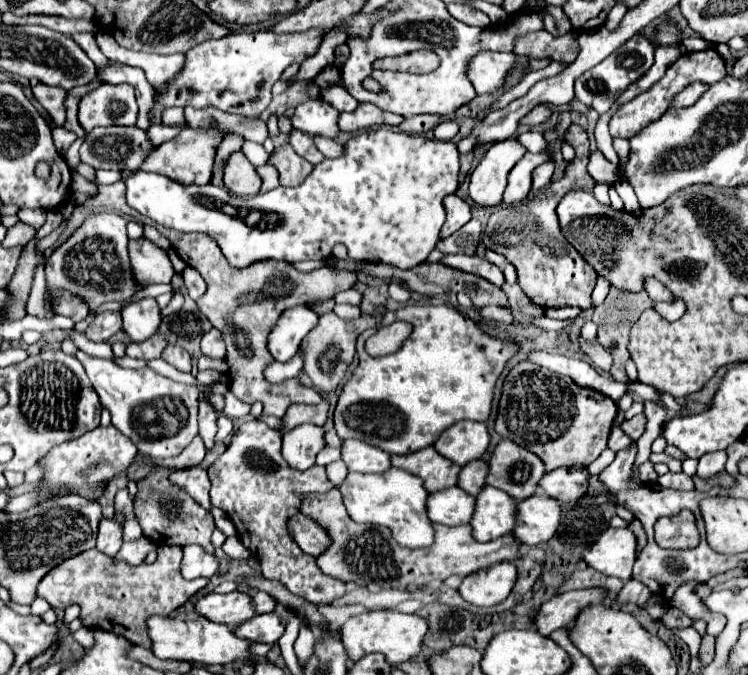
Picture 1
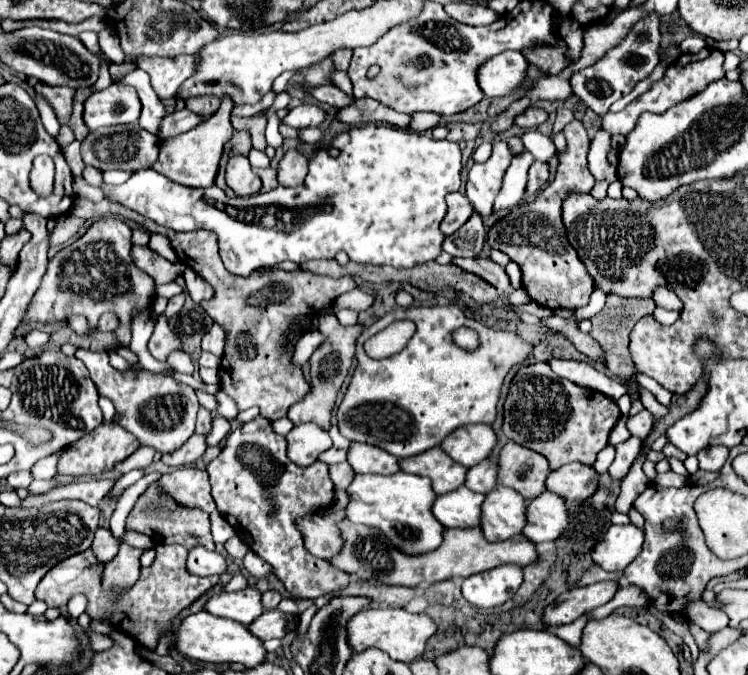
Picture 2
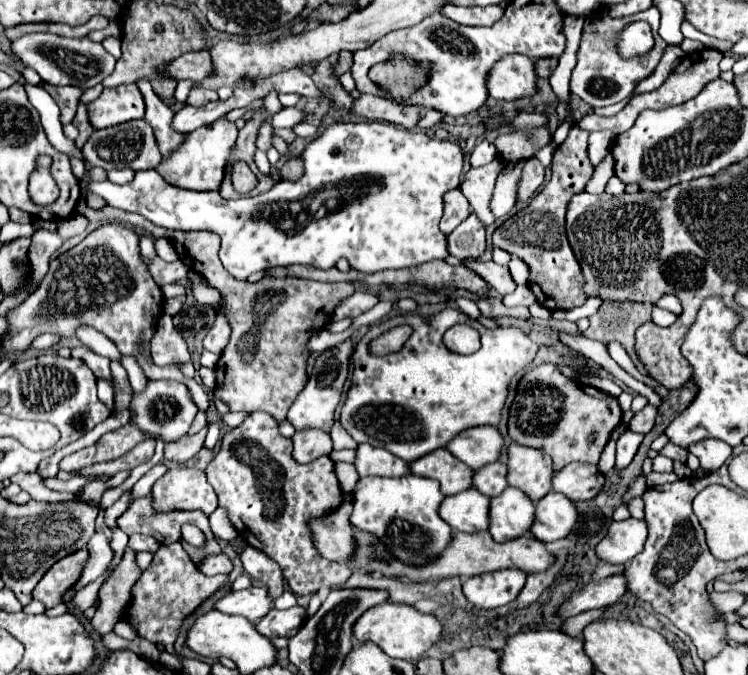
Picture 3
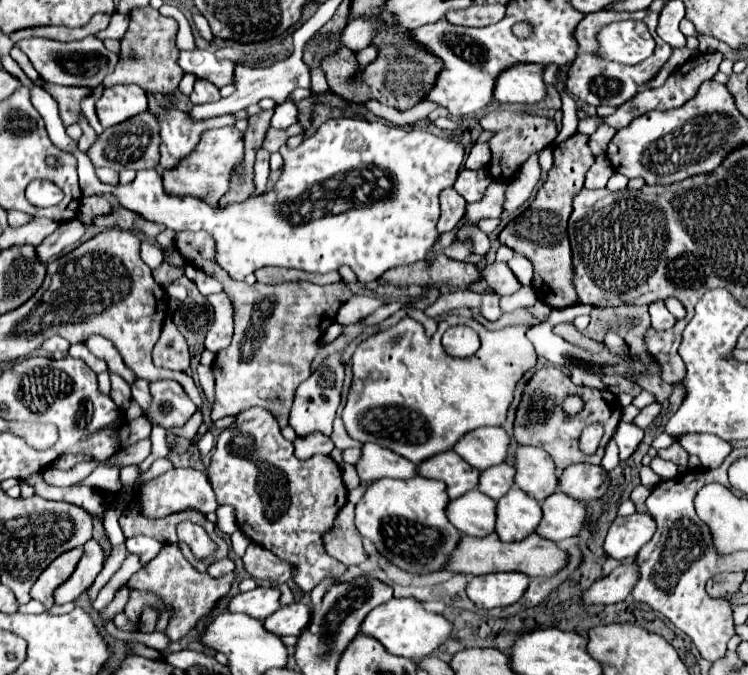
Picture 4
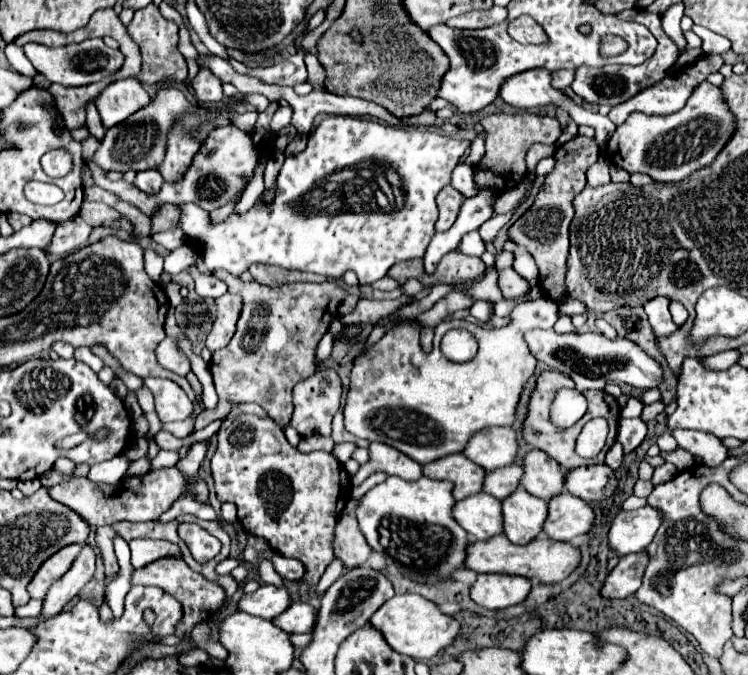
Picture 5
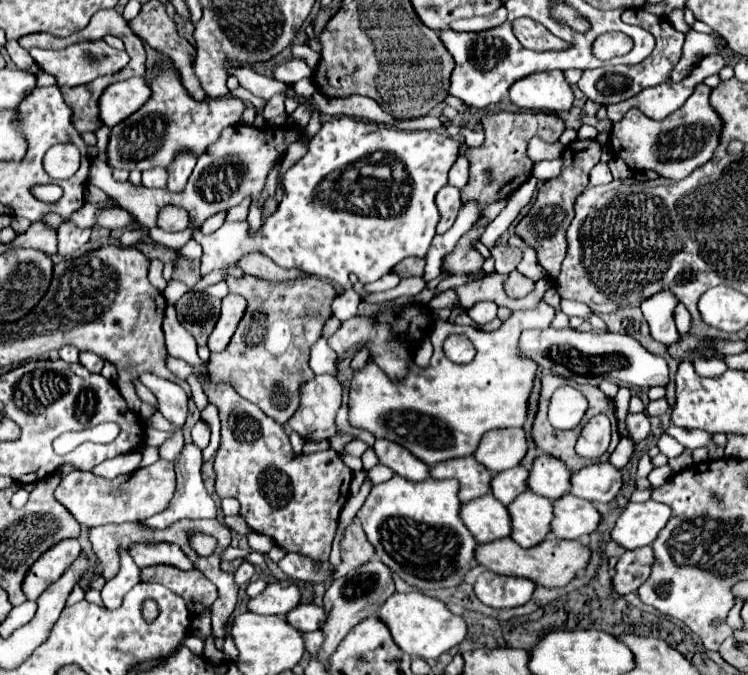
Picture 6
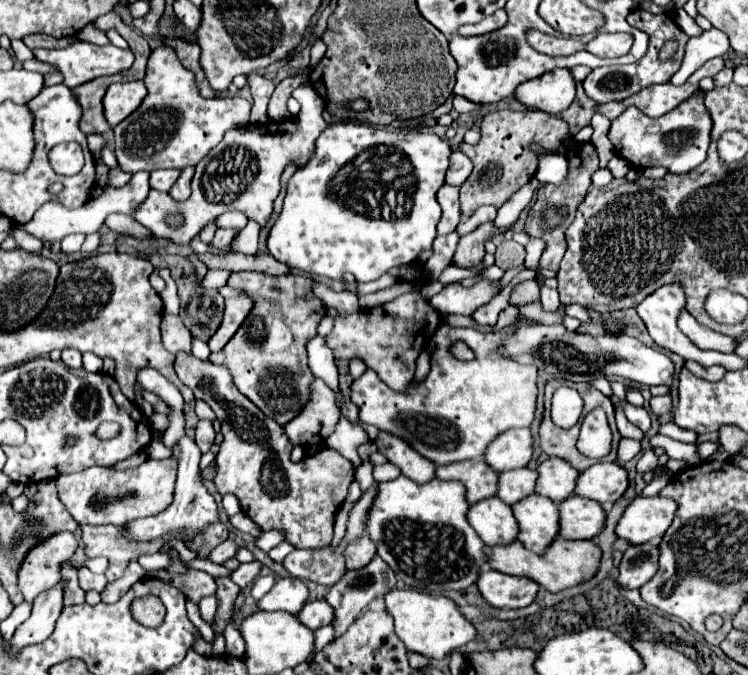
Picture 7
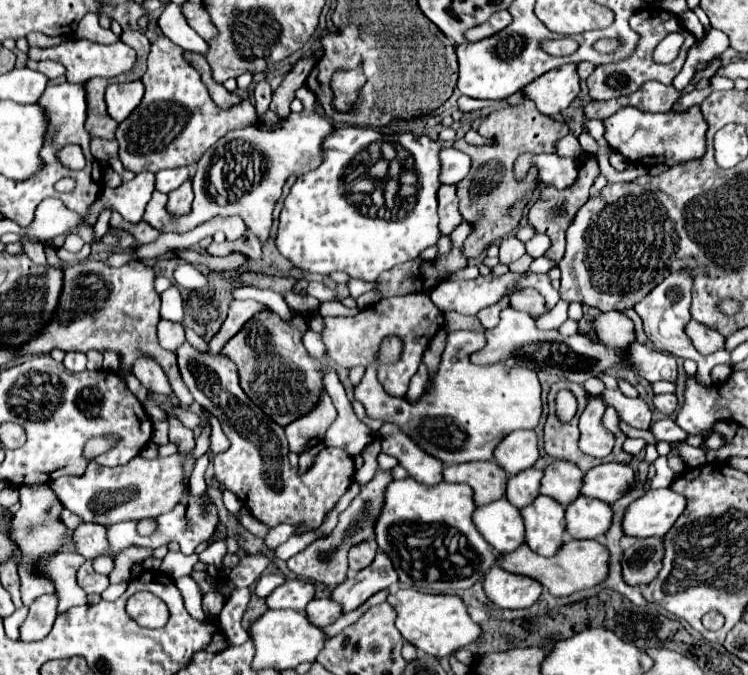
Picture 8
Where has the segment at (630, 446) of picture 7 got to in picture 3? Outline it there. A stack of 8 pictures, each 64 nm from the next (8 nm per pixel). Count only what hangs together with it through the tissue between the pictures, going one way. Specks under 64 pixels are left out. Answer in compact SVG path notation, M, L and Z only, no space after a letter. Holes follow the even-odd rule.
M610 440L610 442L606 444L606 448L602 450L600 464L598 464L598 468L600 468L600 472L602 472L602 474L614 468L614 454L616 454L616 442L614 442L614 440Z

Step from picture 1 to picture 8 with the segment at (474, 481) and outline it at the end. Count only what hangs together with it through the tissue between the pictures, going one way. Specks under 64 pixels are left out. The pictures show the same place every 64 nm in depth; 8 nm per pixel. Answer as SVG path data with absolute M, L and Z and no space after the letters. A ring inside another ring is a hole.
M528 468L510 476L506 480L506 500L514 504L516 508L530 504L540 494L538 486L540 486L542 476L544 476L542 470L536 470L536 468Z

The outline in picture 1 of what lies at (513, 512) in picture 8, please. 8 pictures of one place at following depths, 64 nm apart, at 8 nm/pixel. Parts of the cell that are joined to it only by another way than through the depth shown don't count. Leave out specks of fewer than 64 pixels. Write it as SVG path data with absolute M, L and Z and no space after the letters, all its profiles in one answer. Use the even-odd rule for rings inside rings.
M458 486L446 488L442 492L432 492L426 502L428 518L434 524L444 526L468 524L468 520L472 518L472 508L474 508L474 496L468 496Z

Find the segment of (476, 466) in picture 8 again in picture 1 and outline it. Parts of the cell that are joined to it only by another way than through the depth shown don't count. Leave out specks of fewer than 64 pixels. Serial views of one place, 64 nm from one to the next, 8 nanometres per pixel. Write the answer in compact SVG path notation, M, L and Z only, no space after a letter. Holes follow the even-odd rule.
M422 448L420 452L412 452L408 456L390 456L392 466L402 468L424 480L424 488L428 492L438 492L456 484L460 466L452 464L448 458L440 456L434 448Z

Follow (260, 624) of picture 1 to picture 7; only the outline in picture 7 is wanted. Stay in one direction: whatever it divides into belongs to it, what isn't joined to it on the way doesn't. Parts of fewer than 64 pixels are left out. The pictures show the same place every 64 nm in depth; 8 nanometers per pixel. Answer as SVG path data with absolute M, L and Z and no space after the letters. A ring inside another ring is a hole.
M316 600L316 602L308 602L304 604L304 608L300 610L300 614L296 614L296 618L310 630L316 630L320 626L328 626L332 622L332 608L328 608L326 600Z

